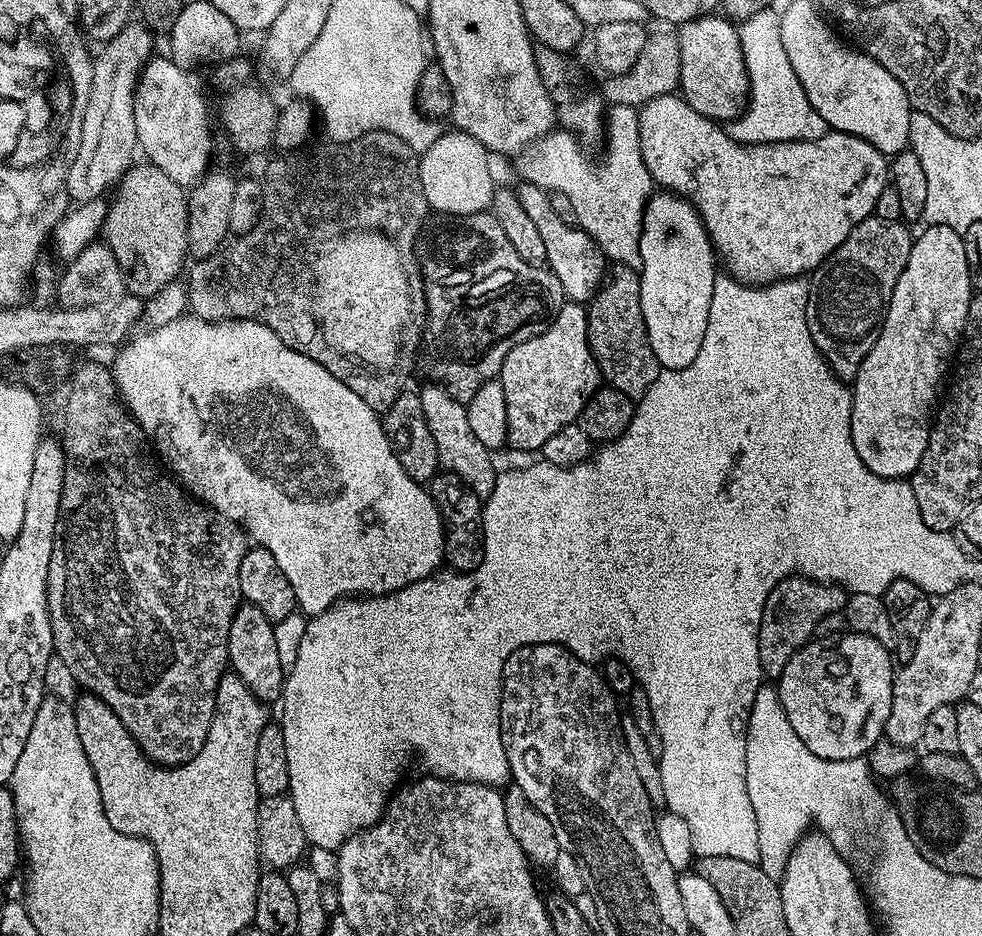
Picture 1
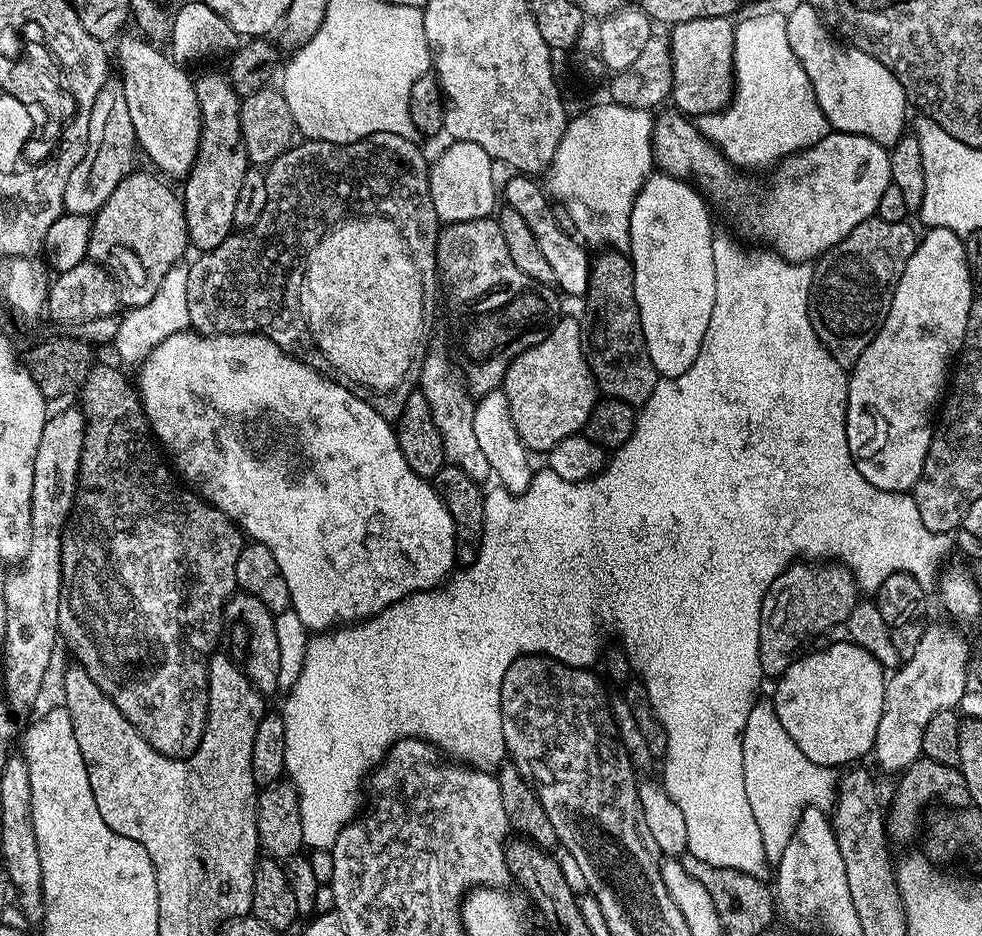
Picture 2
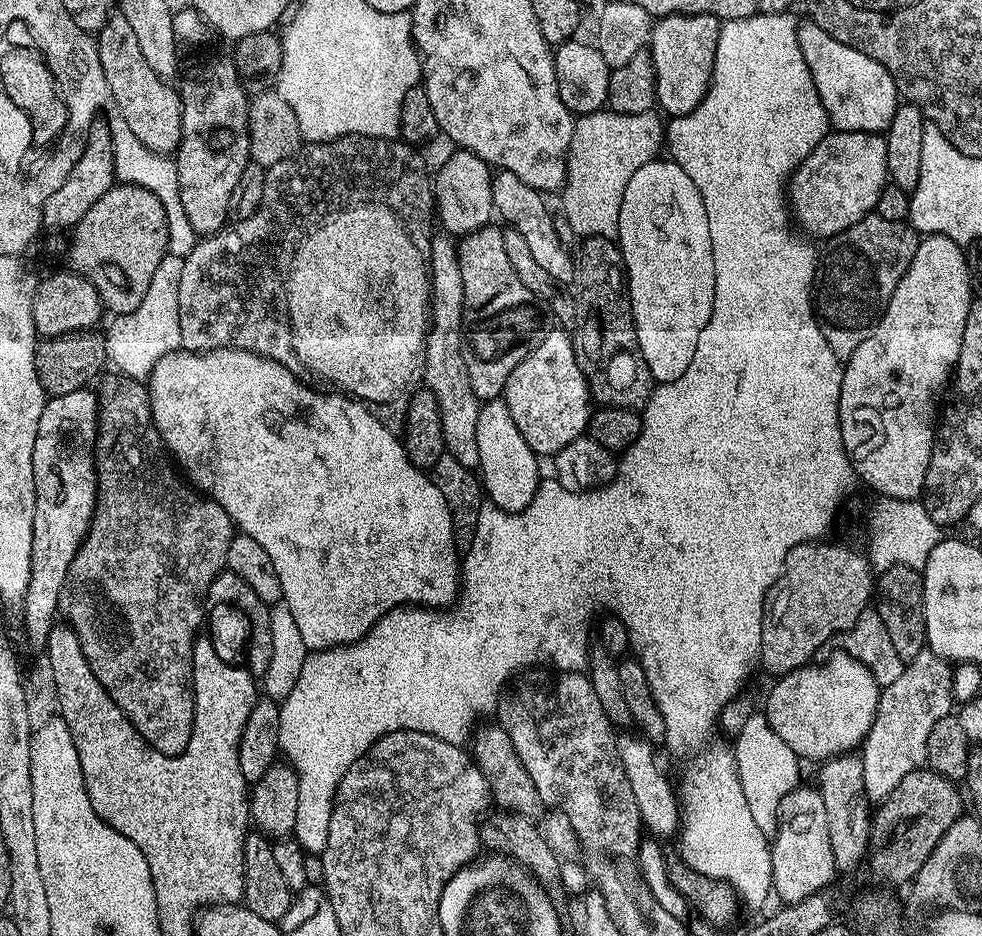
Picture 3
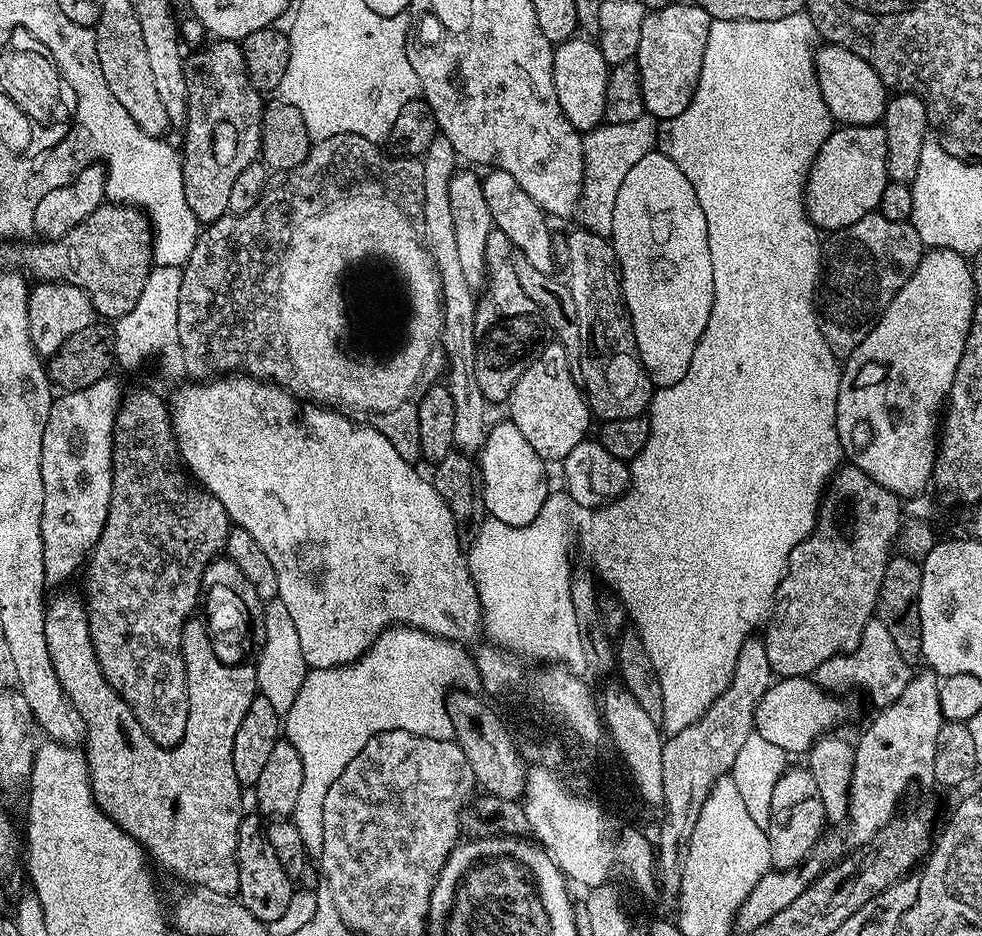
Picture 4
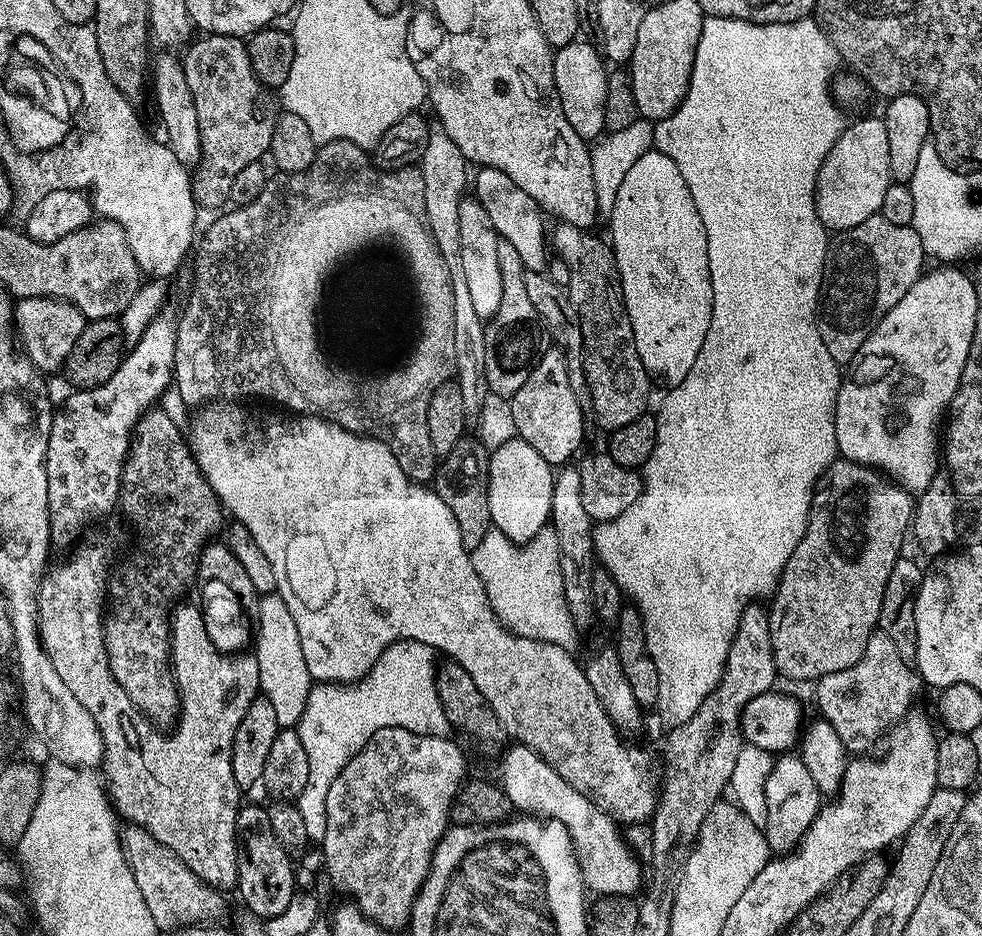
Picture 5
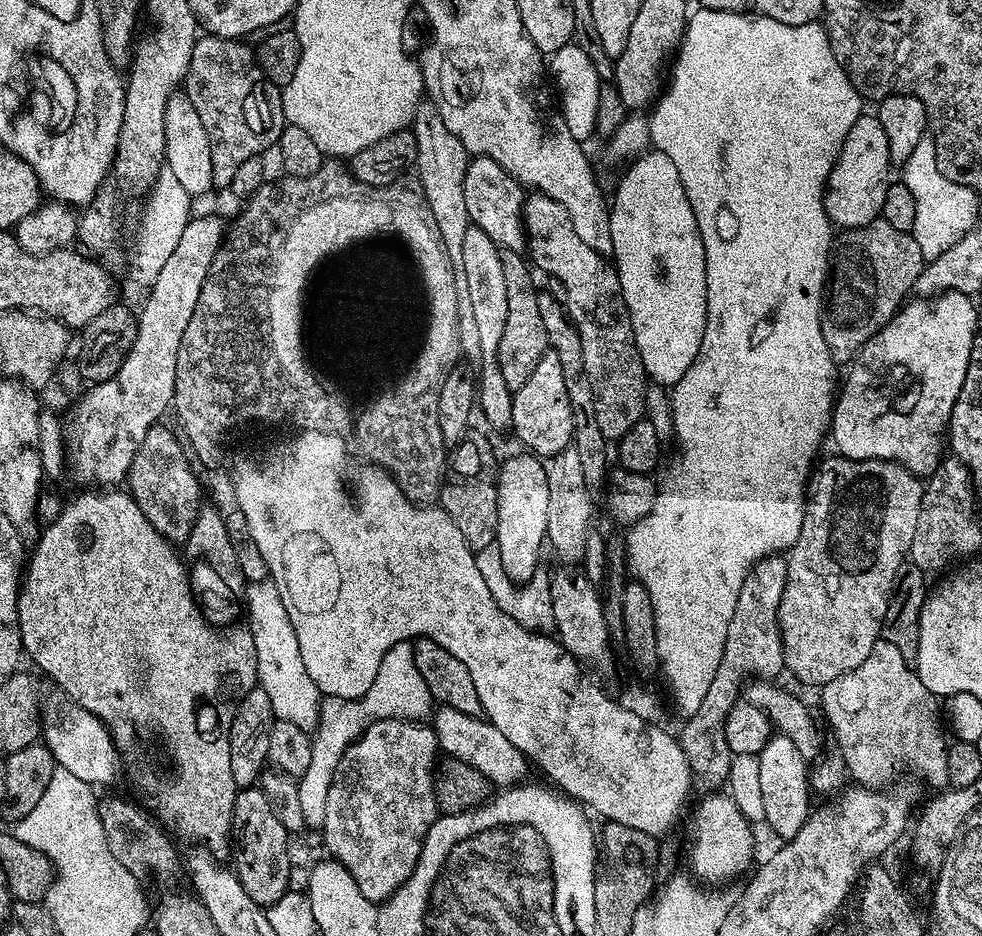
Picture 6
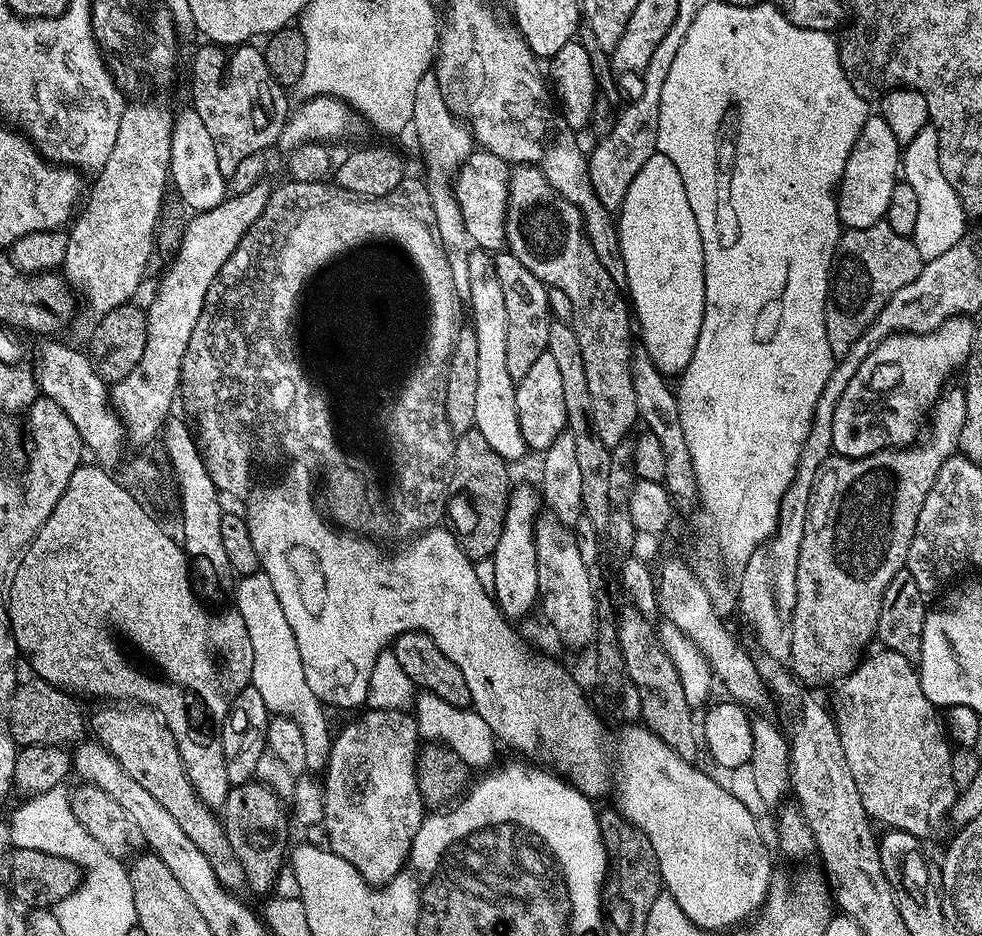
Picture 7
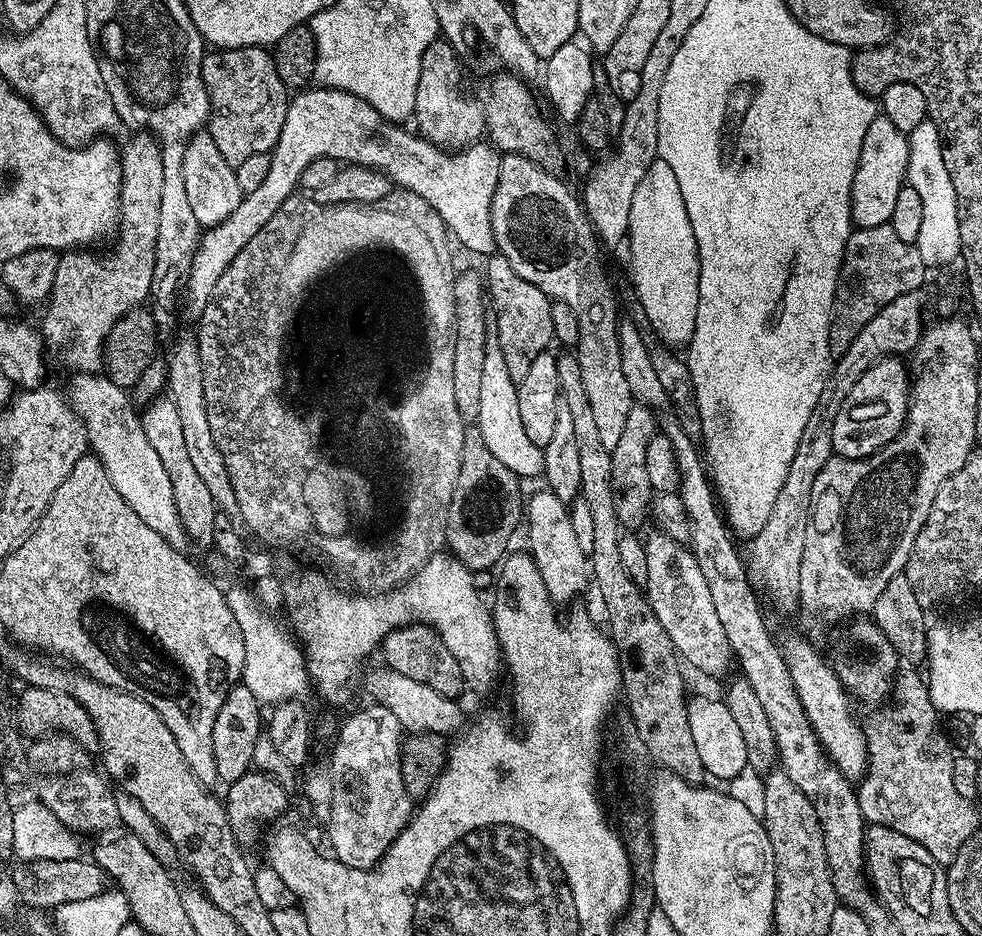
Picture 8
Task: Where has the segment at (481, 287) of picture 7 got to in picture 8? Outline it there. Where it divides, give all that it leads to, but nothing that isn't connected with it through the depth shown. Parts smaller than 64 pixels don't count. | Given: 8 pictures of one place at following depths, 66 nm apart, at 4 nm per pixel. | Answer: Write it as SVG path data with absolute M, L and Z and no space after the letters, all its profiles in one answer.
M495 342L486 346L486 362L482 365L480 409L474 424L479 428L482 438L486 438L487 448L496 457L502 458L502 462L506 462L515 476L539 477L543 473L544 449L534 446L526 429L522 427L522 418L518 411L518 382L510 378L510 370L506 370L506 361L502 359L502 346Z

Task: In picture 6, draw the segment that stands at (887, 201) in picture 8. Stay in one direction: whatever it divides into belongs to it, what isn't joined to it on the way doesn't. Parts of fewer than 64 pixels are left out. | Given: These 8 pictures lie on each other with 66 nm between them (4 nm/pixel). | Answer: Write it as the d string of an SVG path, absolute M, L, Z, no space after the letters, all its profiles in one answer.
M861 114L850 134L846 134L846 142L842 142L842 150L836 165L832 167L828 187L824 189L826 214L837 229L861 228L873 223L883 213L890 183L888 171L893 171L893 168L882 122L875 115Z

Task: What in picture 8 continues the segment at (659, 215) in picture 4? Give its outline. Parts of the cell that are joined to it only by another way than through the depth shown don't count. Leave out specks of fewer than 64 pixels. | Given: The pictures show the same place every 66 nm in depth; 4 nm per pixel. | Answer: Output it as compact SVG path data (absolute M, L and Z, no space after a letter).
M657 159L650 163L630 205L630 220L626 237L626 249L632 259L632 280L630 286L636 291L636 301L644 311L644 320L653 328L654 336L669 346L687 345L694 334L698 318L698 278L700 277L700 259L698 242L694 242L694 226L686 214L686 202L682 202L682 190L678 187L678 178L670 170L670 162Z

